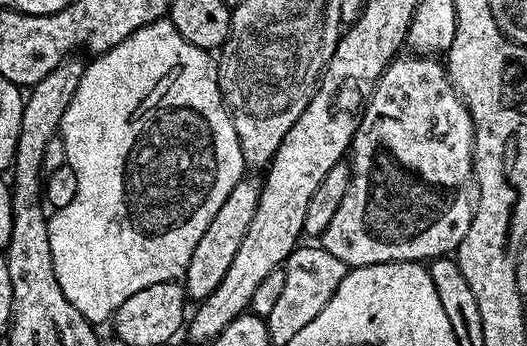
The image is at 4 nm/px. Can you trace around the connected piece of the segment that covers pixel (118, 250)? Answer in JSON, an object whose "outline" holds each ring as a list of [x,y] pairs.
{"outline":[[[162,18],[154,24],[148,24],[135,34],[131,34],[119,46],[94,55],[85,65],[85,73],[79,82],[79,90],[75,90],[75,98],[71,98],[71,106],[61,119],[60,138],[65,143],[65,163],[75,174],[77,189],[75,198],[67,202],[67,206],[56,209],[48,217],[49,241],[51,242],[51,258],[55,278],[59,278],[59,290],[67,294],[67,302],[83,314],[89,323],[100,326],[101,323],[112,321],[113,316],[131,298],[131,294],[139,294],[139,290],[147,290],[147,286],[162,284],[168,280],[180,281],[187,270],[187,262],[191,262],[191,254],[211,218],[215,218],[219,206],[227,199],[227,194],[246,175],[247,165],[243,158],[243,150],[239,146],[239,138],[235,134],[233,119],[229,117],[229,109],[221,99],[221,88],[217,84],[217,65],[214,57],[199,46],[191,46],[179,30]]]}

